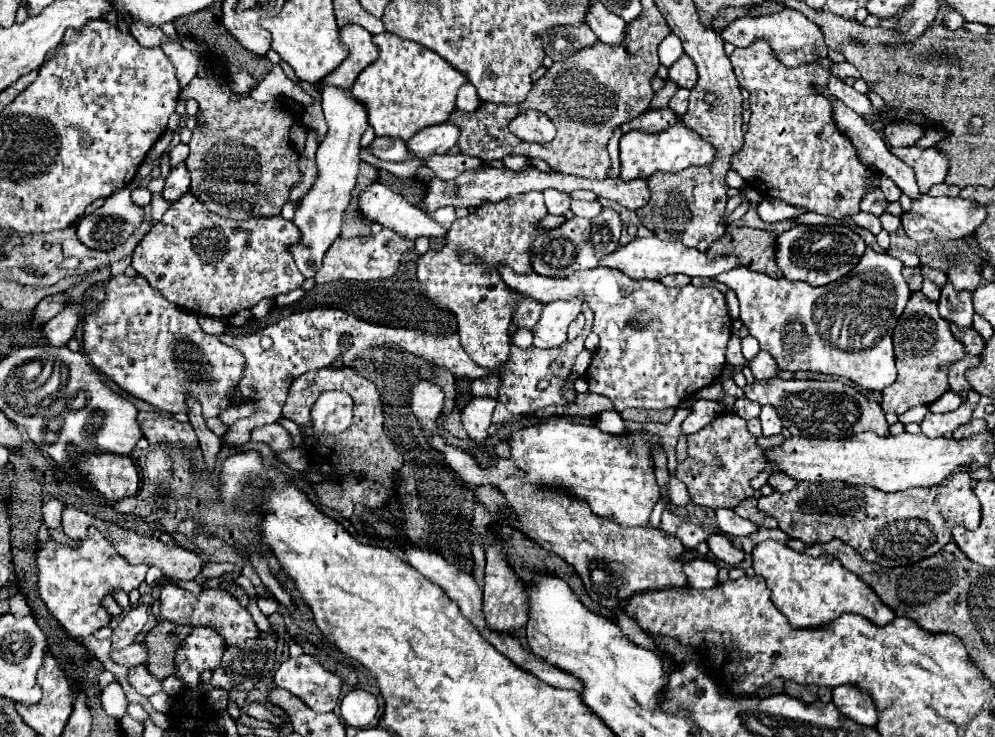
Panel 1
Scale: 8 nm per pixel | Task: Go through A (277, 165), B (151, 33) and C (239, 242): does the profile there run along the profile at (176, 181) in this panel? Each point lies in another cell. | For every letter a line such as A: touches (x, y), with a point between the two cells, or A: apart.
A: touches (189, 175)
B: apart
C: touches (179, 198)

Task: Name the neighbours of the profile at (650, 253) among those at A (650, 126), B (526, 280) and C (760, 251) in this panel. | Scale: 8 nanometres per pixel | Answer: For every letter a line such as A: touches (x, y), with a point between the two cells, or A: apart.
A: apart
B: touches (626, 274)
C: touches (723, 256)

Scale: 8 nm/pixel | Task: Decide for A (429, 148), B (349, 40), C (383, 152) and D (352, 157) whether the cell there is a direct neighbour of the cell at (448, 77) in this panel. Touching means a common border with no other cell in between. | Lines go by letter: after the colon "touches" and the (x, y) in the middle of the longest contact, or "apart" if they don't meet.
A: touches (425, 128)
B: touches (370, 63)
C: touches (392, 138)
D: touches (363, 106)

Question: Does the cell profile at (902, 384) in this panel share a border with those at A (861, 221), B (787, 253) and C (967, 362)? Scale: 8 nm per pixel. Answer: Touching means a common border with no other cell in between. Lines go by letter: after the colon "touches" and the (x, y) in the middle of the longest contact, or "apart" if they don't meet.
A: apart
B: apart
C: touches (948, 369)

